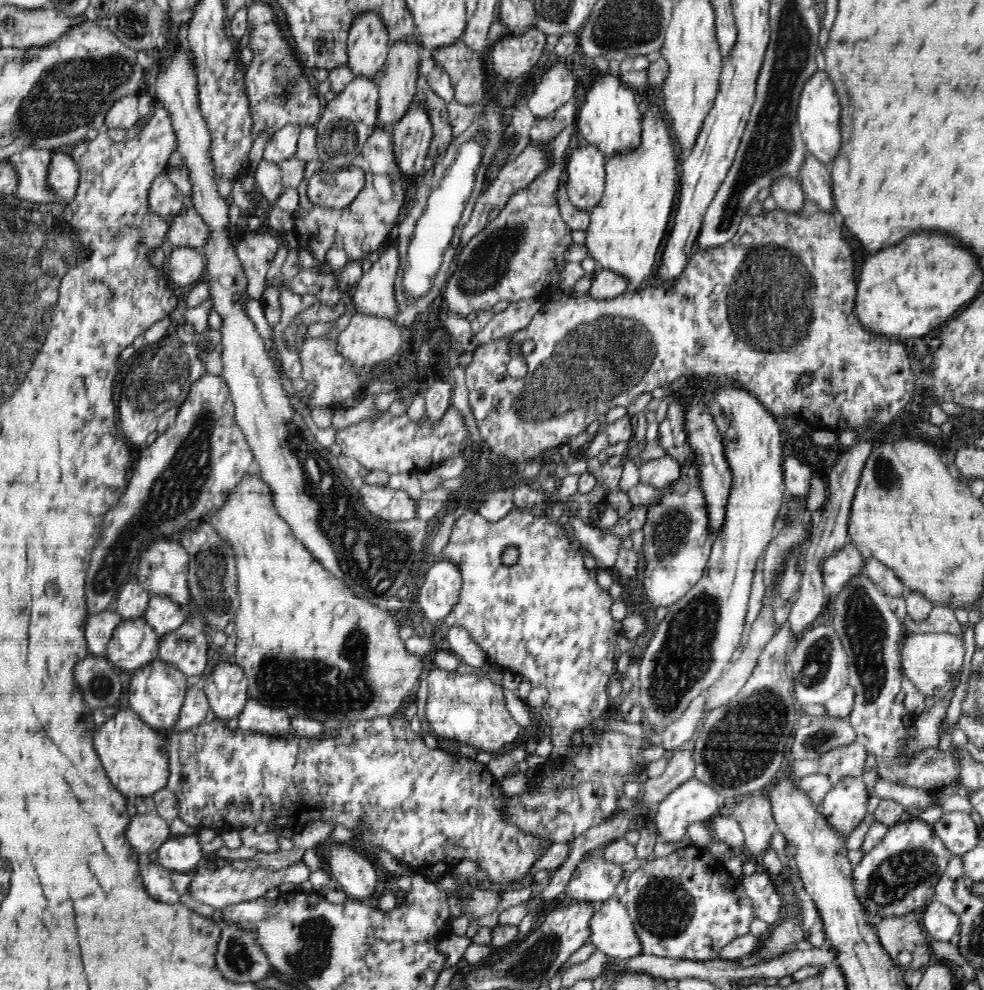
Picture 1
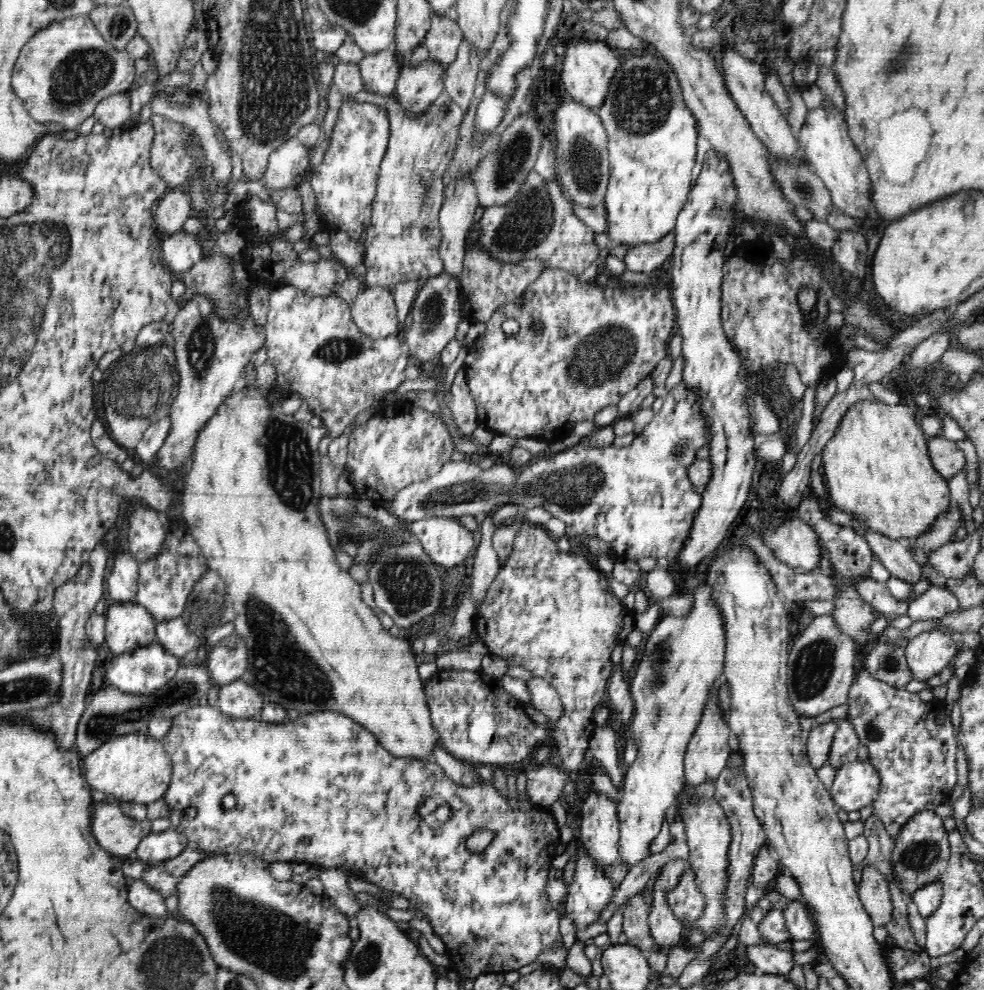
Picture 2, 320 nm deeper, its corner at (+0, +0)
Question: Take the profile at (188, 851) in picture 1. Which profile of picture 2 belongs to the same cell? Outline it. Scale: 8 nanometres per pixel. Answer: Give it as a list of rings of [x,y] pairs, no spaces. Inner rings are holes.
[[[170,828],[160,833],[148,834],[148,837],[138,844],[136,854],[140,861],[155,866],[179,856],[187,844],[188,838],[184,834]]]

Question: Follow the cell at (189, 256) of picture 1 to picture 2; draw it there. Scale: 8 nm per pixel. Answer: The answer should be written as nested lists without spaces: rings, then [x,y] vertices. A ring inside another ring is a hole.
[[[172,233],[163,241],[161,254],[168,270],[182,274],[201,260],[202,245],[192,233]]]

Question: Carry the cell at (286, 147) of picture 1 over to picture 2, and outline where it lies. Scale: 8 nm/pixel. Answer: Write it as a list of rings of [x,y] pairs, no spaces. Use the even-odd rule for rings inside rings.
[[[292,137],[270,154],[262,182],[269,190],[296,188],[300,178],[306,176],[310,160],[307,146]]]

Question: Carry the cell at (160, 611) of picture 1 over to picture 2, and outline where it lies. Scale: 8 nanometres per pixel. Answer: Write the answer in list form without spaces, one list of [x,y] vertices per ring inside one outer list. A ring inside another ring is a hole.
[[[165,523],[165,529],[167,533],[160,552],[154,558],[139,562],[138,586],[134,597],[134,601],[144,606],[158,623],[181,616],[192,588],[210,569],[202,549],[186,524]]]

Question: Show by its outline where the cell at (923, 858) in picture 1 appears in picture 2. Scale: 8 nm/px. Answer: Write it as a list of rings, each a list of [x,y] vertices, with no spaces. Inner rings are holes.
[[[919,811],[900,828],[900,835],[894,840],[892,863],[899,886],[903,890],[904,900],[911,902],[913,894],[918,888],[926,884],[940,881],[941,875],[947,868],[951,858],[948,834],[943,819],[935,811]]]

